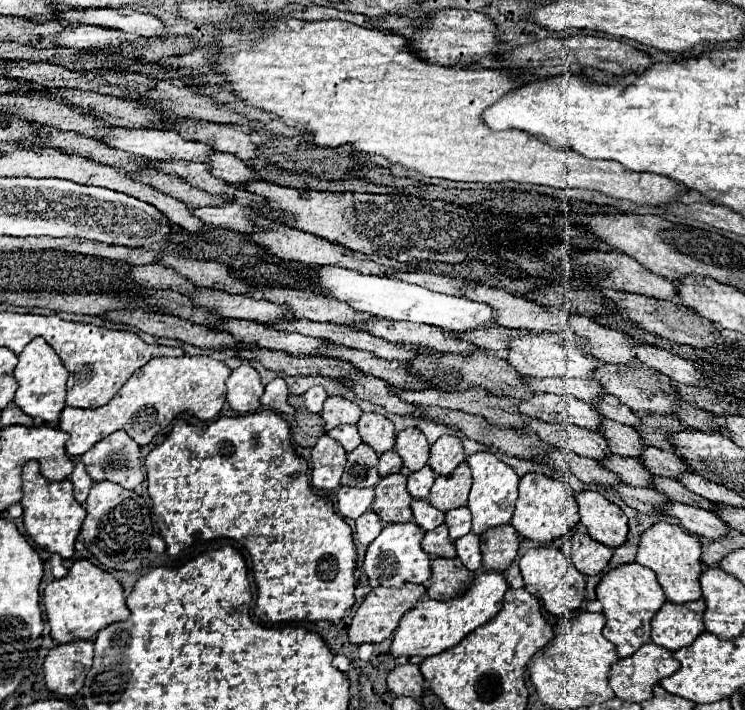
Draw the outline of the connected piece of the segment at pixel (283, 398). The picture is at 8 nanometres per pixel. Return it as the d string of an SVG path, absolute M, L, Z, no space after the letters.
M275 378L265 386L265 394L261 396L261 404L279 414L293 414L293 406L287 402L287 386L283 378Z

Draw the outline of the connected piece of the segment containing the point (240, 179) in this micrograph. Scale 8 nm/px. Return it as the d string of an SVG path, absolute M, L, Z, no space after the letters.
M211 152L207 168L215 178L223 182L243 184L247 180L255 180L255 172L243 160L225 152Z

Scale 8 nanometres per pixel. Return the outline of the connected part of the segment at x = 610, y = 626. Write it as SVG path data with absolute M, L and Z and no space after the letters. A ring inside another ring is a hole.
M633 562L621 564L603 576L597 586L597 600L603 604L603 614L607 618L603 636L615 644L621 658L627 658L633 656L643 644L651 642L651 620L667 598L657 582L657 576L649 568Z

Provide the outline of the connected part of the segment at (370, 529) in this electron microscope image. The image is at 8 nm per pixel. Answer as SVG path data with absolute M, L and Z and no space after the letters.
M373 510L365 512L365 516L361 516L361 520L355 522L357 540L359 540L363 546L369 546L369 544L379 536L379 532L383 530L383 526L385 526L385 524L381 522L381 518L379 518Z

